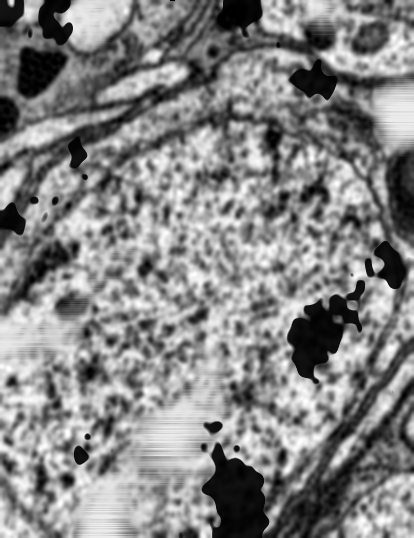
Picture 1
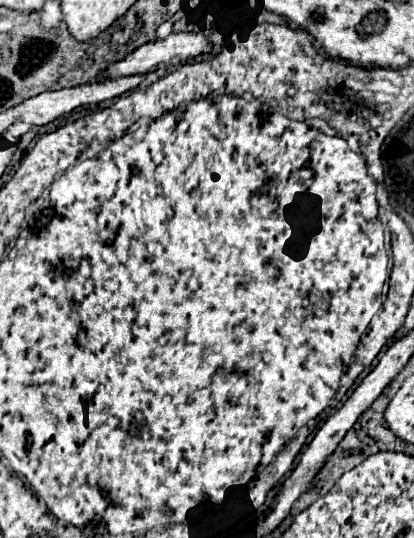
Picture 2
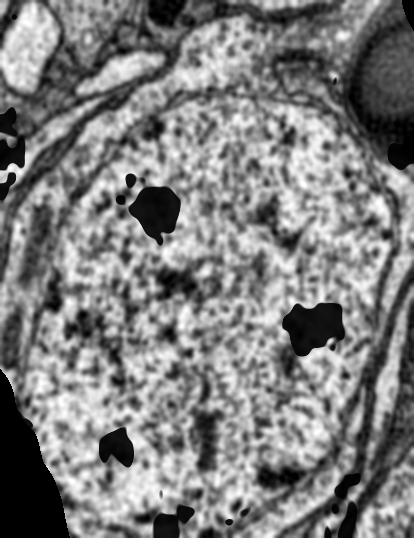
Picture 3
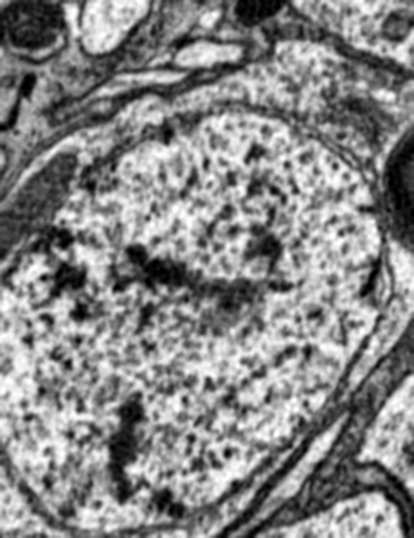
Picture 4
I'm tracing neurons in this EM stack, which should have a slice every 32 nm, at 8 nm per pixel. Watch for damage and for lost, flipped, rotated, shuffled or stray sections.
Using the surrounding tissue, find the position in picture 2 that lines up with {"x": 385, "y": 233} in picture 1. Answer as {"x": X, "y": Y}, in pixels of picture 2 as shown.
{"x": 378, "y": 207}

